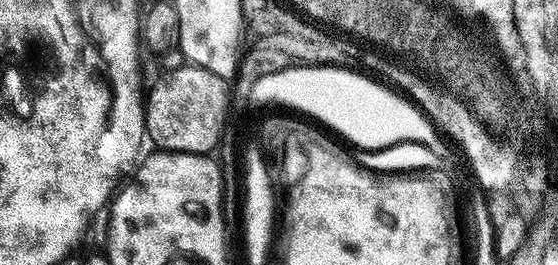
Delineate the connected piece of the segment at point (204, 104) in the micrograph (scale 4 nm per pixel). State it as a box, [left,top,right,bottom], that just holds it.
[145,64,226,154]

